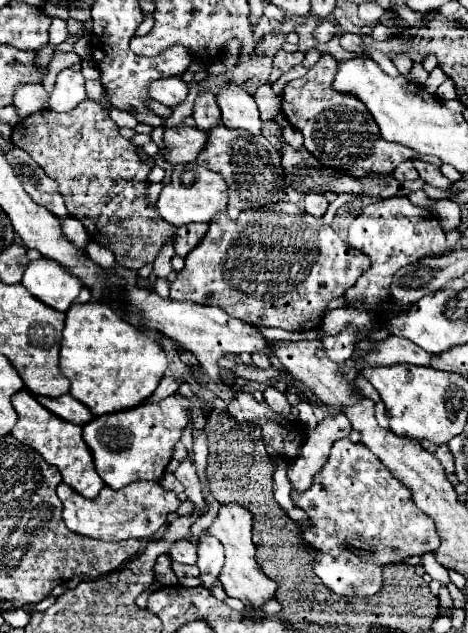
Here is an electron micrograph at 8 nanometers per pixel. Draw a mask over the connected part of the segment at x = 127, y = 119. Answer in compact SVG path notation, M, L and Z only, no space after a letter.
M104 93L101 99L105 105L109 106L109 116L118 125L119 128L127 127L133 129L133 127L138 124L137 119L131 115L131 113L127 113L127 111L121 111L121 109L113 107L109 102L107 94Z

